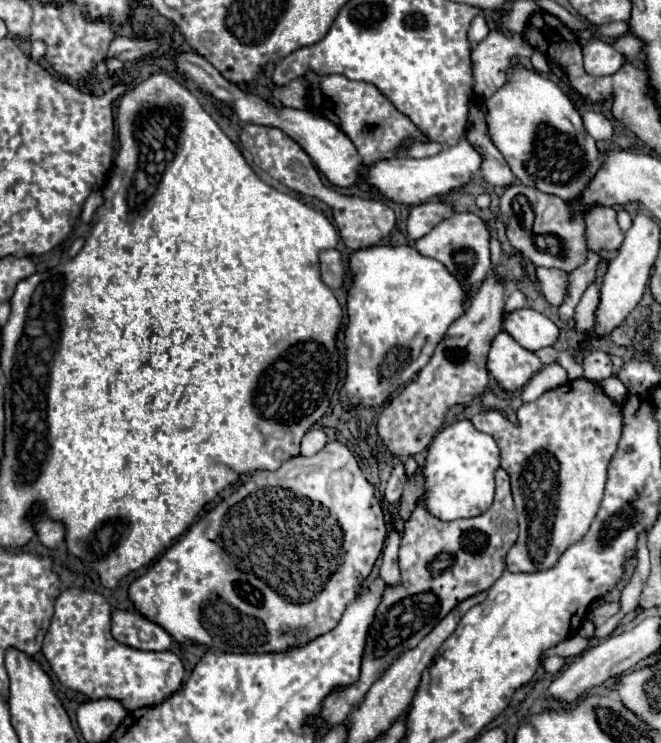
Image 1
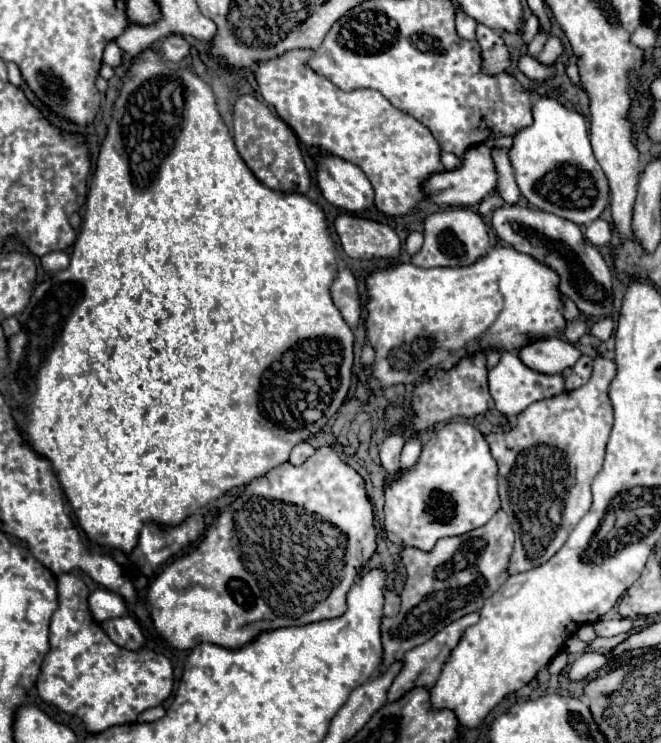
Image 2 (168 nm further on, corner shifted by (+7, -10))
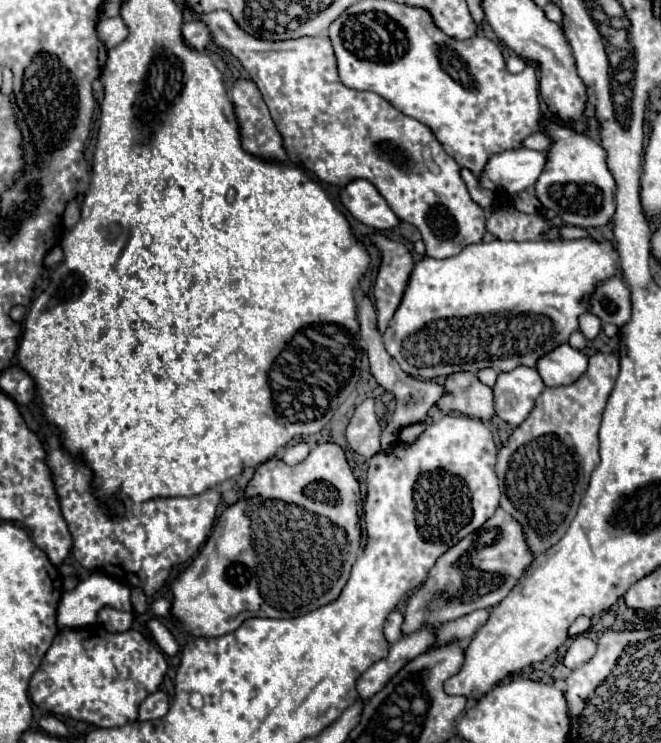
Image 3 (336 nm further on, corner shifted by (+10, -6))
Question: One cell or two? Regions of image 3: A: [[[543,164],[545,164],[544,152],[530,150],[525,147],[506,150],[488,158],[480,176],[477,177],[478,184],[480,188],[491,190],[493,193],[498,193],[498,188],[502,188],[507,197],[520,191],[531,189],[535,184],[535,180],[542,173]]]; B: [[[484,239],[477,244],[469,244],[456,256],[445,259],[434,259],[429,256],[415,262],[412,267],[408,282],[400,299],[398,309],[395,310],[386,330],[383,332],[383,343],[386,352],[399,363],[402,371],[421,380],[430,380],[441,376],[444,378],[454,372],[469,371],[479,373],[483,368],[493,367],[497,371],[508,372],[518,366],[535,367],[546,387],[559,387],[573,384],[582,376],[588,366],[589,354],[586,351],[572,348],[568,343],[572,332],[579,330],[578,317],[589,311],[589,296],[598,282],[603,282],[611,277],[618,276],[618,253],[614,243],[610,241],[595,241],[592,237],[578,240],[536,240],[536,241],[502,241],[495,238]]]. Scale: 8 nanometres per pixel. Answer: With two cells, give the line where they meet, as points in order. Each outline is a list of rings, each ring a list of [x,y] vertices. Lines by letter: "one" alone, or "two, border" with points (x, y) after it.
A: one
B: two, border (566, 343), (560, 343), (544, 353), (535, 361), (535, 366)

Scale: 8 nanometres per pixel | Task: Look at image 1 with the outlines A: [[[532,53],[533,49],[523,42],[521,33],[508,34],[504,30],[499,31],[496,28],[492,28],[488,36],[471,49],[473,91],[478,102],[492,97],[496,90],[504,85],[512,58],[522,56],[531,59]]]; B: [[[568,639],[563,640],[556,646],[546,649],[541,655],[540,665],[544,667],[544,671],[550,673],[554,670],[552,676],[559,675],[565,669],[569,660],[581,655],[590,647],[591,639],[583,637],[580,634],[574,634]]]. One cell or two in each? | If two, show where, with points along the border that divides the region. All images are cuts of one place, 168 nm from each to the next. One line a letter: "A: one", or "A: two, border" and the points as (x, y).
A: one
B: two, border (568, 660), (561, 655), (554, 654), (548, 656), (540, 664)

